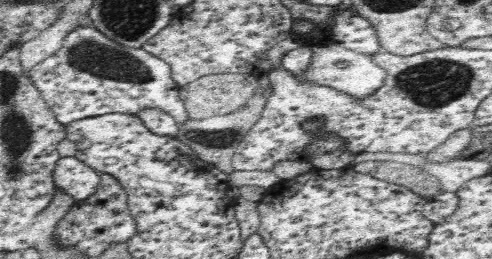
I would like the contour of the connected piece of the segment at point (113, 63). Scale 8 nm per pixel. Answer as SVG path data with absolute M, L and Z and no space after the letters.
M85 20L66 34L60 50L27 75L63 125L112 112L137 116L144 108L167 112L178 126L189 118L186 105L179 97L180 86L172 78L168 64L143 47L130 48L110 40Z

